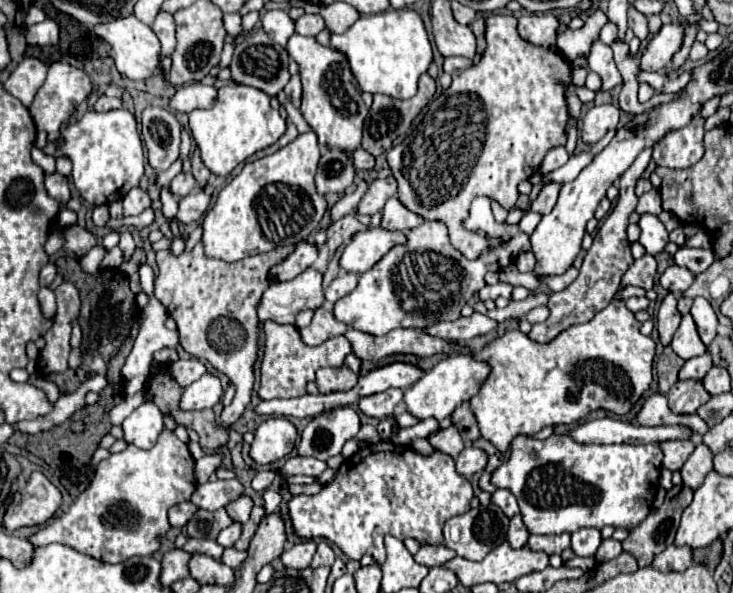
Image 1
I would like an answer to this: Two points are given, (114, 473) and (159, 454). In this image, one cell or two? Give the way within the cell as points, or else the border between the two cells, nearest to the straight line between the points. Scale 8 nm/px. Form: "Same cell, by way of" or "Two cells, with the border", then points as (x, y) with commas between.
Same cell, by way of (137, 465)

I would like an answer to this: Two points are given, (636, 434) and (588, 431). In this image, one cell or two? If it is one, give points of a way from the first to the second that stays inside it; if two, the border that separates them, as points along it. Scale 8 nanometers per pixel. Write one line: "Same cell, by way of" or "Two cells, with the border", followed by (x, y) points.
Same cell, by way of (612, 427)

